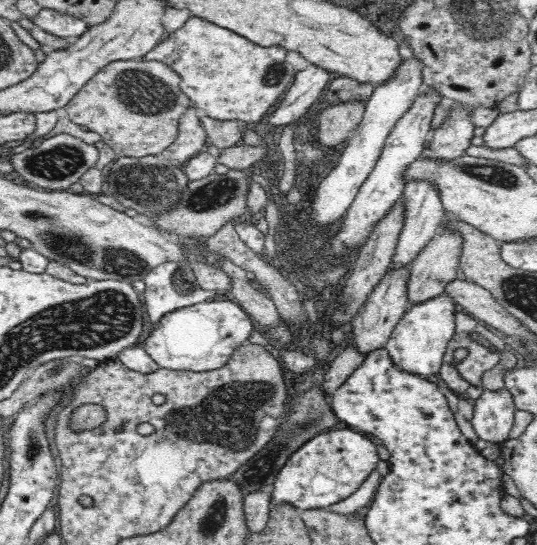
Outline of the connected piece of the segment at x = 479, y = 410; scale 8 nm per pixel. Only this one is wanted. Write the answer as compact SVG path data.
M485 389L474 403L474 415L471 420L474 430L480 439L502 443L510 437L515 411L513 399L507 389Z

